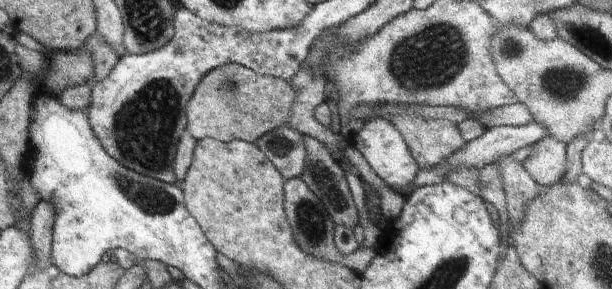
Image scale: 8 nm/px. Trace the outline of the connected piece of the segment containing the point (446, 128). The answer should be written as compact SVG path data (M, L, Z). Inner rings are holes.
M397 115L390 121L405 139L421 169L436 167L466 146L457 124L450 120Z

